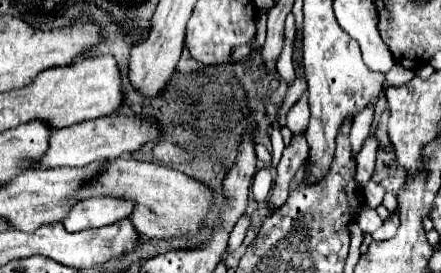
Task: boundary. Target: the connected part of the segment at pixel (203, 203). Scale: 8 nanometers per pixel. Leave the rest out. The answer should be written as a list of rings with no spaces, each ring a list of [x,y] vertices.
[[[133,157],[109,159],[109,165],[105,165],[105,177],[101,177],[101,181],[97,181],[97,185],[85,193],[85,199],[99,195],[129,197],[131,201],[137,201],[129,219],[133,221],[133,227],[147,237],[195,235],[211,201],[211,189],[193,177],[171,167],[137,161]]]

